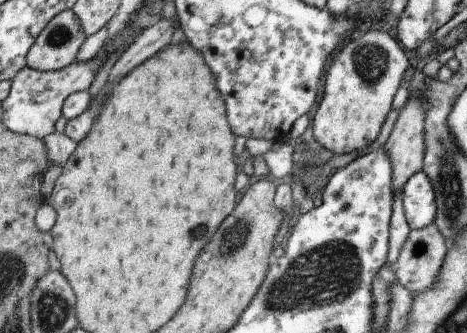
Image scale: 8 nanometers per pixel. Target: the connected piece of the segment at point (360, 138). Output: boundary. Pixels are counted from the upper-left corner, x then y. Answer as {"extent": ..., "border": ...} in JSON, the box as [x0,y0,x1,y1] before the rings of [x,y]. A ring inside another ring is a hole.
{"extent":[311,24,408,154],"border":[[[376,24],[366,33],[352,36],[324,69],[323,98],[311,120],[313,138],[332,154],[365,150],[377,138],[408,66],[401,46],[383,31],[383,26]]]}

